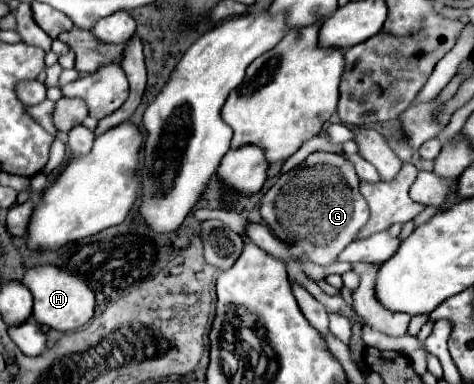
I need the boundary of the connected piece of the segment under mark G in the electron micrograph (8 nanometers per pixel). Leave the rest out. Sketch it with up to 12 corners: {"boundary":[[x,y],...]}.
{"boundary":[[313,152],[265,192],[261,216],[333,264],[367,224],[353,164]]}

